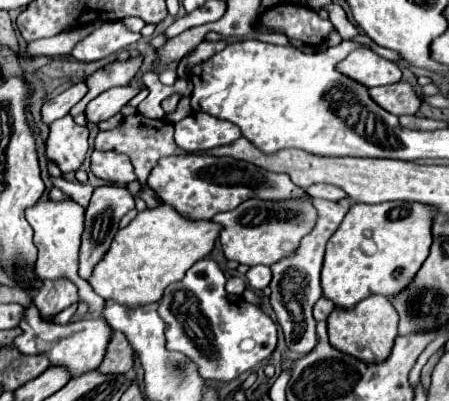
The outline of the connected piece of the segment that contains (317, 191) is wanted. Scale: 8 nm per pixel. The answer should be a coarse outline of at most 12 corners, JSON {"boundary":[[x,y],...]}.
{"boundary":[[316,183],[306,189],[312,197],[340,201],[346,193],[328,183]]}

